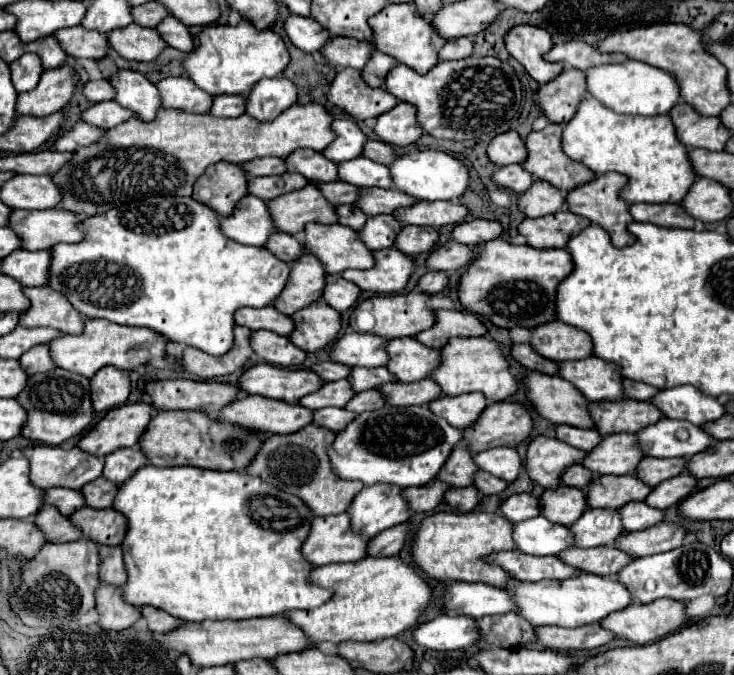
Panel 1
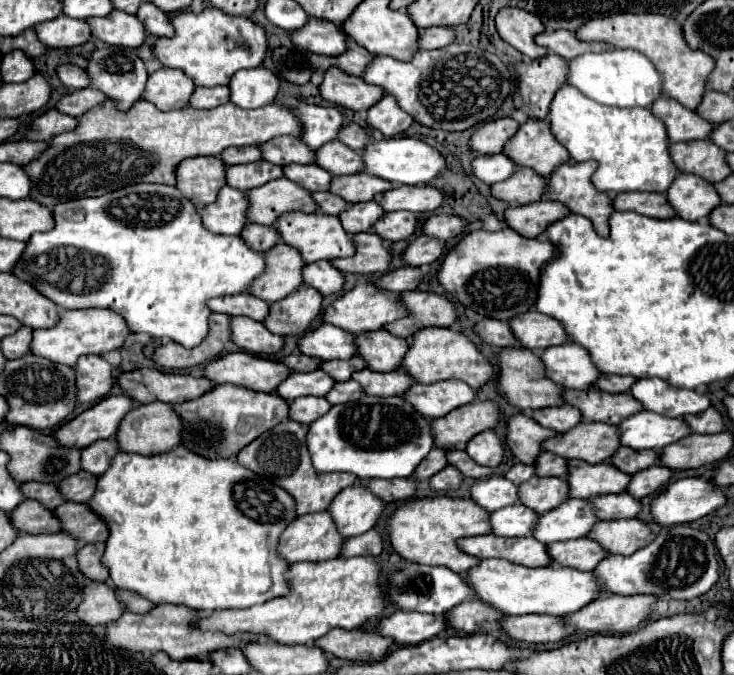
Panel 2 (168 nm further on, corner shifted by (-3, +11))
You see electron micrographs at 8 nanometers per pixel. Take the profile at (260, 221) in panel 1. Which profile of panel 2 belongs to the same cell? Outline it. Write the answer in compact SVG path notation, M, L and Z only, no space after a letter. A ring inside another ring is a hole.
M230 186L220 188L216 204L198 208L200 218L204 220L204 228L216 234L240 234L246 224L246 210L246 194Z

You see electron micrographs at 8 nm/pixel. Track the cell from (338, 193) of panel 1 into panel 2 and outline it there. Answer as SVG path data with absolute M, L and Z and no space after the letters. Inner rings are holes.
M290 164L284 168L284 176L288 180L294 180L296 184L300 184L302 188L306 188L310 192L328 190L328 184L332 180L332 174L326 170L320 170L316 164L308 164L308 166Z

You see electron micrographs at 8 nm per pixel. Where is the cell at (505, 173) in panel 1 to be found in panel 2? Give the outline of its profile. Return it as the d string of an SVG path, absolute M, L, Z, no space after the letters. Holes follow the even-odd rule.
M504 154L476 156L472 160L472 174L488 186L506 180L508 176L512 176L514 170L516 170L516 164L512 160L508 160L508 156L504 156Z

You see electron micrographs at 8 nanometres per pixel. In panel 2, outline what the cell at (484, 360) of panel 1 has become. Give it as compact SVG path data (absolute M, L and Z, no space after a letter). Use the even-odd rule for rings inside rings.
M424 328L416 332L416 336L410 336L408 356L404 356L404 364L400 364L400 368L404 368L420 384L458 378L474 390L486 384L494 374L492 364L478 352L478 348L464 334L452 332L448 328Z

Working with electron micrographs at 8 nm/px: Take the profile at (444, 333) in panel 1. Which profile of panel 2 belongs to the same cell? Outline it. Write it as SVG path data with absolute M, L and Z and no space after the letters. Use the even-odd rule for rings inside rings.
M400 292L398 300L408 310L408 314L392 324L384 324L384 330L394 332L394 336L410 338L416 330L428 326L450 326L456 322L454 304L444 296L432 292Z

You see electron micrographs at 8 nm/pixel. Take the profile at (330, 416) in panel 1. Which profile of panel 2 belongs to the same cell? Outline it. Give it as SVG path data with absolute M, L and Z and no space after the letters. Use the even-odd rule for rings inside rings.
M304 396L304 398L296 398L292 402L288 402L290 406L290 414L288 418L290 420L296 420L304 426L312 424L318 416L326 414L328 408L332 408L324 398L318 398L318 396Z

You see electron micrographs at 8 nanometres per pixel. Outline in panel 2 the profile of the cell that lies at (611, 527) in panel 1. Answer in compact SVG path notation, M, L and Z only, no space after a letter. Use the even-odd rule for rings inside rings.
M568 498L564 504L560 504L560 508L538 516L534 538L546 546L560 540L582 538L592 530L596 522L598 518L594 516L588 500Z

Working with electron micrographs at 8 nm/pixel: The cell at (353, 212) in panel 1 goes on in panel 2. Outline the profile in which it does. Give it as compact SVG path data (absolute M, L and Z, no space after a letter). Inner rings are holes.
M314 192L312 198L316 198L316 206L318 206L318 210L324 212L324 214L334 214L334 216L338 216L338 214L348 206L344 200L336 198L336 196L330 194L330 192Z

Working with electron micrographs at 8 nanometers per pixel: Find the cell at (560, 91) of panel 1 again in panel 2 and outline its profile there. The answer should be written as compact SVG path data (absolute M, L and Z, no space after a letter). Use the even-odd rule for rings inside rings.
M546 54L532 62L518 62L514 66L516 82L522 96L522 112L528 118L544 120L556 90L566 84L568 62L560 56Z

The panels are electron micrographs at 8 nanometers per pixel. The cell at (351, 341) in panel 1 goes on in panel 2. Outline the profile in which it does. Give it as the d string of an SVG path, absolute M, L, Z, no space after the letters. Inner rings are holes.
M320 324L296 342L298 350L318 360L348 360L356 354L354 336L332 324Z

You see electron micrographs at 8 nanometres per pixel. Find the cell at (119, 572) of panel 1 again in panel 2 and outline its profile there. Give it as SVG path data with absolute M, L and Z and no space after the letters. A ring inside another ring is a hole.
M104 542L86 544L78 550L78 554L76 554L78 568L80 568L80 572L84 572L86 578L96 580L96 582L106 582L108 580L108 570L100 562L102 554L104 554Z

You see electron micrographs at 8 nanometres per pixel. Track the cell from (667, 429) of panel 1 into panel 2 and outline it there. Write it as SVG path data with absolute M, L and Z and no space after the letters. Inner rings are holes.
M648 410L636 412L630 418L618 424L620 428L620 446L636 450L660 450L680 438L692 434L688 424L680 418L666 418Z

